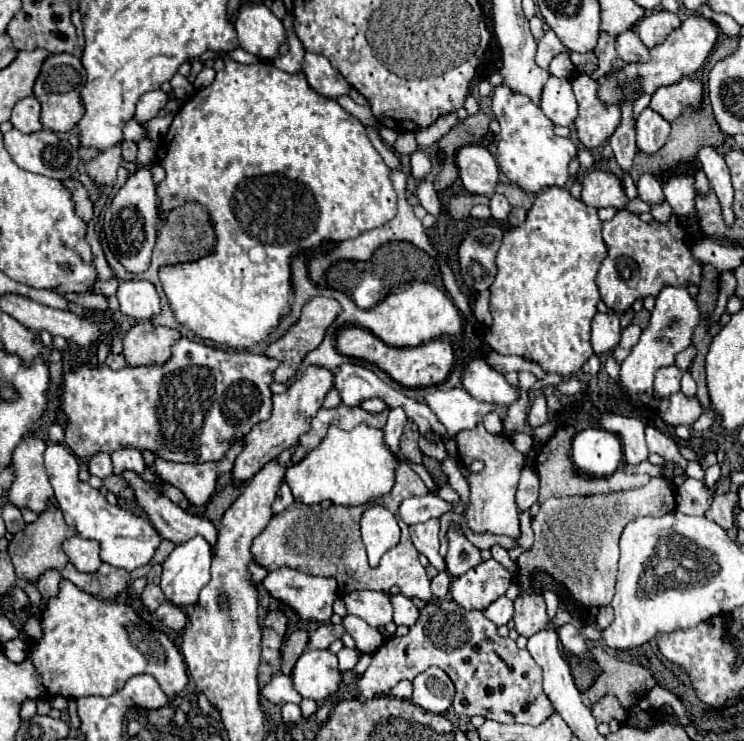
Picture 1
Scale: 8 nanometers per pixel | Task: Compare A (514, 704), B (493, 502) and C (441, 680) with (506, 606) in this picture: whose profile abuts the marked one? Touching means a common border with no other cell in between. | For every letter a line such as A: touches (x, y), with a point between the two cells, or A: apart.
A: touches (489, 619)
B: apart
C: apart

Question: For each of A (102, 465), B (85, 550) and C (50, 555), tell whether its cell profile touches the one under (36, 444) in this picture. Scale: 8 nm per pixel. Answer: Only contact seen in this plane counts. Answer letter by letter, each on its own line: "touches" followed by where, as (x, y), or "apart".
A: apart
B: apart
C: touches (46, 508)

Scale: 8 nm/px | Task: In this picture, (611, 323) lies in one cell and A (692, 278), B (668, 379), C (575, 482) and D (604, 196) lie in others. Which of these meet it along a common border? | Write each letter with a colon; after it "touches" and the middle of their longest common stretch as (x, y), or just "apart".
A: touches (614, 312)
B: apart
C: apart
D: apart

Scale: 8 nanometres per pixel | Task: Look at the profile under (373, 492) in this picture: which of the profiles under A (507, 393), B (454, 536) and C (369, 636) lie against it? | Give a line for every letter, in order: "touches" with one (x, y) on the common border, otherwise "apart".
A: apart
B: apart
C: apart

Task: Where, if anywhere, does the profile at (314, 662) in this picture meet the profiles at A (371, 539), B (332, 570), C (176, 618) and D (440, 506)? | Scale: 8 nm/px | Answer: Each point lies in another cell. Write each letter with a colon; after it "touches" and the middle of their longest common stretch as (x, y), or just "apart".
A: apart
B: apart
C: apart
D: apart

